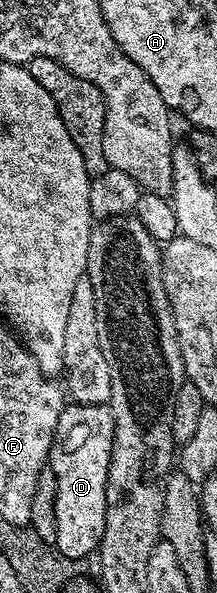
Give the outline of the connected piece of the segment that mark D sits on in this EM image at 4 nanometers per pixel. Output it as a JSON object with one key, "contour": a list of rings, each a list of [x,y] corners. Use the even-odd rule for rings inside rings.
{"contour":[[[75,402],[63,406],[48,460],[48,470],[56,477],[56,541],[53,546],[64,556],[75,561],[82,561],[85,555],[93,556],[104,537],[106,482],[113,440],[114,422],[109,406],[84,405]]]}

